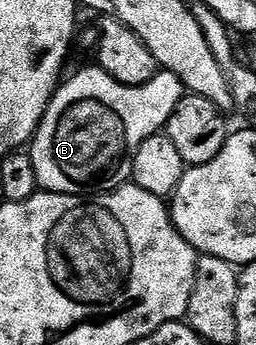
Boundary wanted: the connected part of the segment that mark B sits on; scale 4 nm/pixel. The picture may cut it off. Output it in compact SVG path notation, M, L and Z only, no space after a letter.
M99 65L84 67L77 75L69 74L52 94L50 105L40 122L40 128L32 136L30 154L34 161L34 173L38 173L40 191L53 191L55 195L87 195L115 191L131 180L134 157L151 135L159 135L170 121L170 113L186 94L182 81L174 73L157 70L156 76L146 85L131 87L122 85L110 77Z

